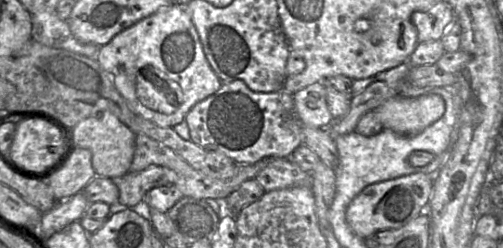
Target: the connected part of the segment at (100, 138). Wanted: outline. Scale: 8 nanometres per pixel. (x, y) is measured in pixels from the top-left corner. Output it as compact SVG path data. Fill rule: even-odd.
M98 112L83 119L70 131L70 135L74 147L90 150L96 176L112 179L129 172L136 135L111 112Z

